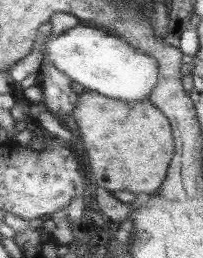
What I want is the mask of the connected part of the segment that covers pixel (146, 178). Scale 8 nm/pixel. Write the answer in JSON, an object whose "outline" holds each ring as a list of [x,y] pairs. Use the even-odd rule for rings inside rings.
{"outline":[[[85,90],[73,114],[88,155],[95,182],[107,190],[127,190],[137,195],[157,192],[168,174],[175,149],[172,125],[147,99],[123,102]]]}

